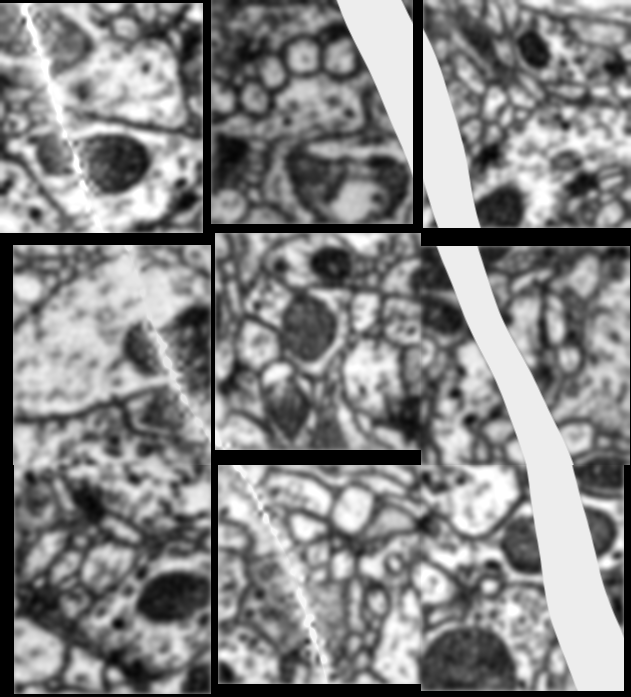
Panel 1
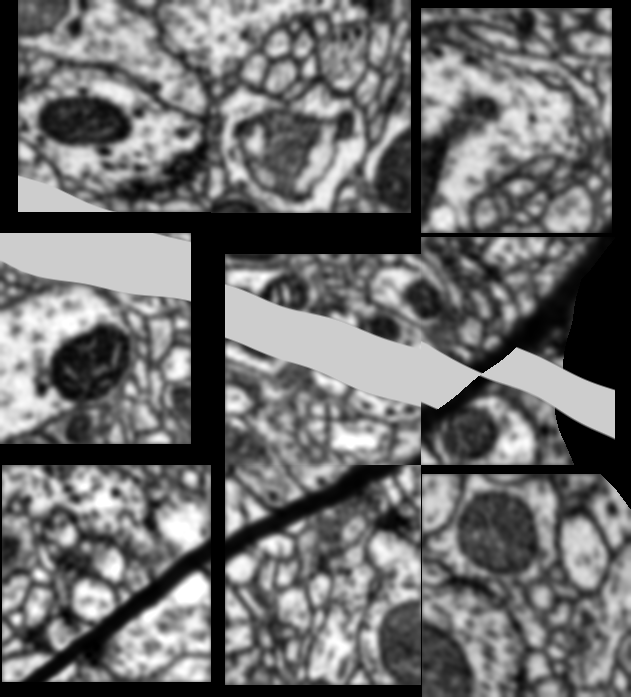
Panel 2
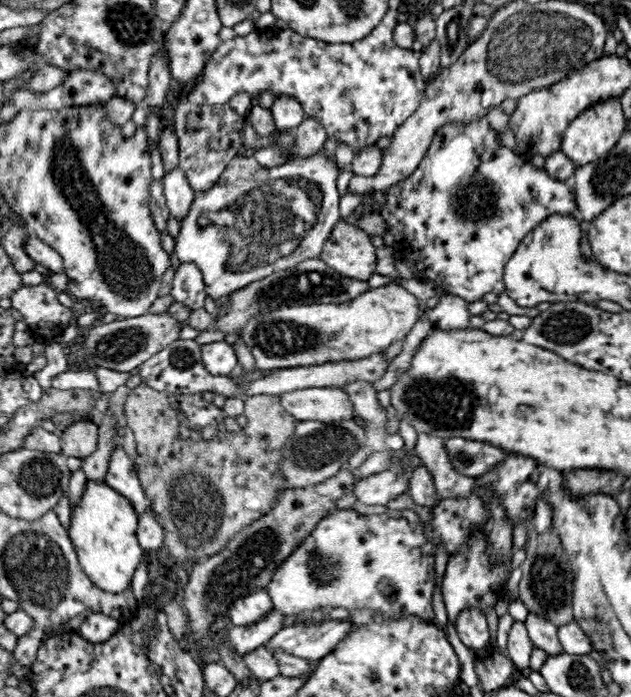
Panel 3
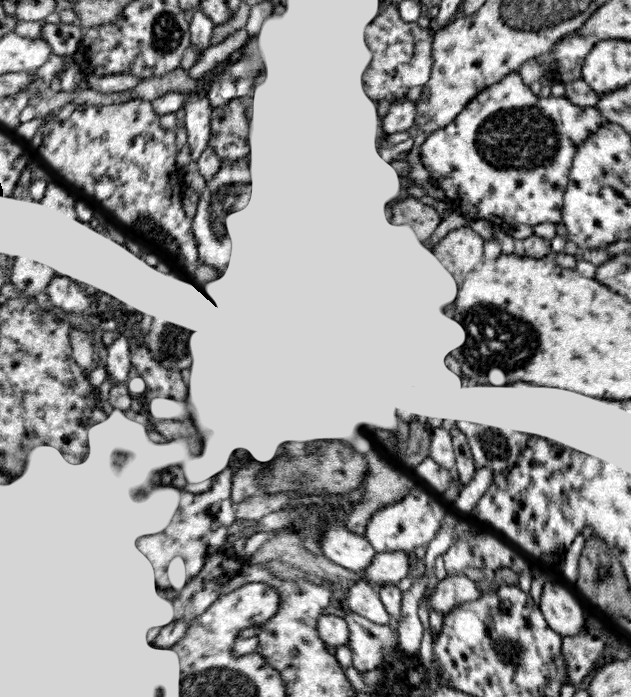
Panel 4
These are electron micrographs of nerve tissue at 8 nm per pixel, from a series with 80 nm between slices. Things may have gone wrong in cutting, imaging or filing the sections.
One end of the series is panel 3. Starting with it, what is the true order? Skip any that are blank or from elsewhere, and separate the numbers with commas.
3, 2, 4, 1

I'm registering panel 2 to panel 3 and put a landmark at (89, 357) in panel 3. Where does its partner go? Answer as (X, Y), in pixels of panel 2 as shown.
(450, 308)

